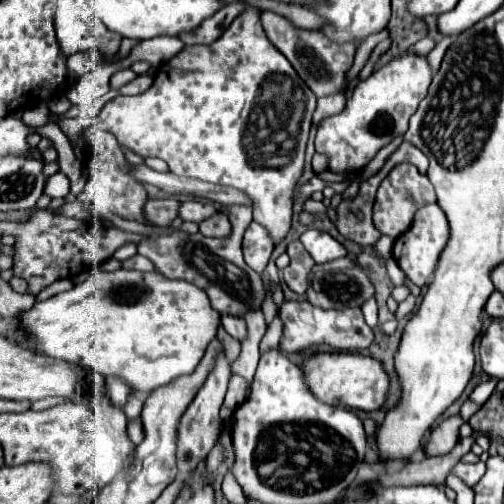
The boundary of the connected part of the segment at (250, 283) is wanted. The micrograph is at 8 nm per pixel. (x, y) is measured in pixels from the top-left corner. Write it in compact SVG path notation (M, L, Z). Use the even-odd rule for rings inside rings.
M236 205L236 233L224 239L202 237L200 233L196 235L174 233L172 237L148 237L138 245L138 253L148 257L164 277L184 279L200 287L220 315L244 317L250 311L258 311L268 295L268 287L262 275L250 269L242 257L240 239L246 227L250 225L250 217L252 217L250 205Z

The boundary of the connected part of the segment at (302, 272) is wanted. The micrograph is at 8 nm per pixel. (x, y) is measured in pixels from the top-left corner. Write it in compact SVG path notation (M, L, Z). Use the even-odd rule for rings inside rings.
M300 241L288 243L286 253L290 255L290 265L284 269L284 281L288 287L300 295L304 295L308 285L308 275L314 265L314 259L308 255L308 251L302 247Z

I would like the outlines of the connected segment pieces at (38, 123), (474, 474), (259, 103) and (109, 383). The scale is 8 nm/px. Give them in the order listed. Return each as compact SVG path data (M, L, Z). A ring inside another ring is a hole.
M40 103L38 107L24 111L22 121L24 121L28 127L42 127L44 123L48 123L48 107L46 107L44 103Z
M460 461L452 467L451 473L456 477L460 477L466 485L476 485L476 481L486 473L486 465L482 461L478 461L474 465L466 465L466 463Z
M246 9L212 45L184 47L164 63L146 93L108 101L98 117L98 127L110 131L118 143L140 157L164 159L176 175L240 189L252 201L253 220L270 231L274 243L280 243L292 223L292 189L302 175L314 109L316 95L304 81L300 85L300 75L268 41L260 25L260 11Z
M104 377L106 381L106 389L108 389L108 399L112 401L112 405L116 407L124 407L128 397L134 395L134 389L130 385L126 385L126 381L120 381L120 377Z

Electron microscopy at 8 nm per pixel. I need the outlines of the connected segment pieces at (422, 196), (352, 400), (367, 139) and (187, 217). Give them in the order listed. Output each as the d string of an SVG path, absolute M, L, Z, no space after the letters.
M400 163L380 183L380 189L376 193L376 203L374 203L374 225L384 235L396 239L400 233L404 233L408 229L408 225L412 225L412 217L416 215L416 209L420 209L420 205L428 205L428 203L436 203L436 193L434 193L430 179L426 175L422 175L410 163Z
M318 353L306 359L302 371L310 391L328 405L376 411L386 403L390 393L390 377L384 371L382 363L372 357L364 357L356 353Z
M412 53L394 57L384 67L376 69L366 81L360 81L354 87L352 97L346 101L342 113L326 117L318 125L316 151L328 157L328 169L338 175L362 171L382 147L404 135L408 129L408 119L428 93L430 81L432 71L426 57Z
M192 199L182 201L180 209L178 209L178 217L180 219L184 219L184 221L196 221L196 223L208 219L214 213L216 213L216 209L212 205L204 205L204 203L192 201Z

